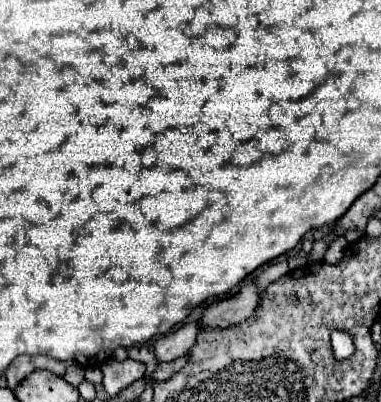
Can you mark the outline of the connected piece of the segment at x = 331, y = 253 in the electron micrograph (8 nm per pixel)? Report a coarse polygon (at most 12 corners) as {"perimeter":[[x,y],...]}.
{"perimeter":[[334,239],[326,249],[324,261],[336,265],[344,255],[346,239]]}

